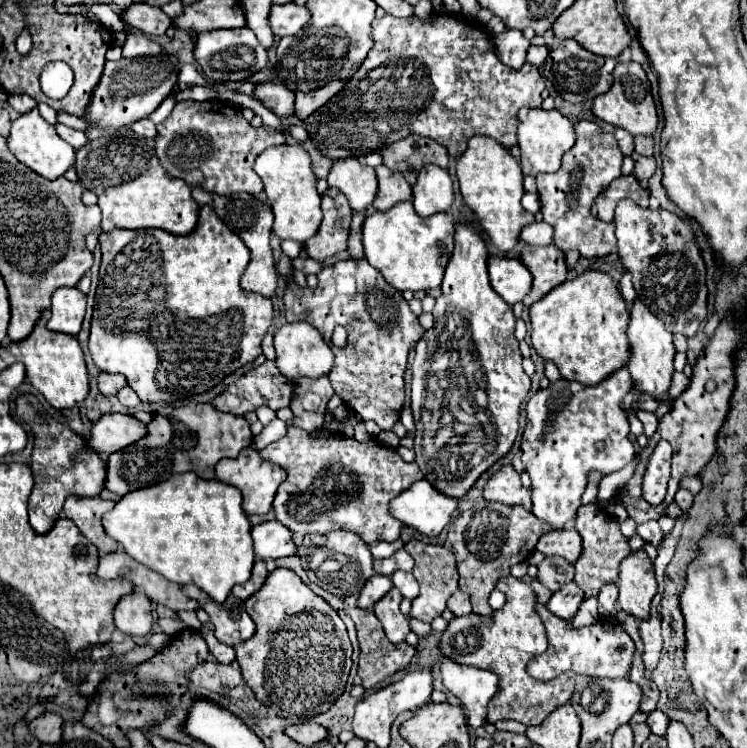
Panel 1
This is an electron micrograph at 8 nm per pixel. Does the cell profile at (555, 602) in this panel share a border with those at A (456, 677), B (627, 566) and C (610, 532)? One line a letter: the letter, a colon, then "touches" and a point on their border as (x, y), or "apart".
A: apart
B: apart
C: touches (579, 588)

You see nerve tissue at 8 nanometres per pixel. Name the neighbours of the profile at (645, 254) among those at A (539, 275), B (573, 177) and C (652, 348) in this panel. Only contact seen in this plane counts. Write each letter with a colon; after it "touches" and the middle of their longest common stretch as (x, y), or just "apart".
A: apart
B: touches (615, 236)
C: touches (655, 315)

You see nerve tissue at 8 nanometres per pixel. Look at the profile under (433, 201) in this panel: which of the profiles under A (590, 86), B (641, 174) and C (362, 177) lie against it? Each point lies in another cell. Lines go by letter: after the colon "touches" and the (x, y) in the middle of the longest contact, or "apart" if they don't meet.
A: apart
B: apart
C: apart

